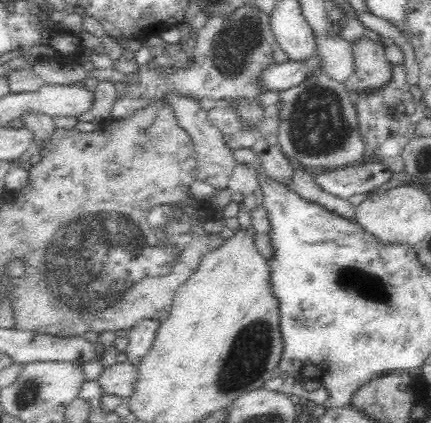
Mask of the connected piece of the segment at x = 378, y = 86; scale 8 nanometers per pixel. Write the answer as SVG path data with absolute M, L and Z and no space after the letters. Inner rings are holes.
M364 40L353 46L353 58L352 74L342 83L352 98L374 95L394 81L395 68L388 63L384 48Z

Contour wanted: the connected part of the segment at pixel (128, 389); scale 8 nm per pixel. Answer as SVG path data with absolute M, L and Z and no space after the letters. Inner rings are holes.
M127 361L105 368L102 378L98 380L105 394L115 394L124 400L134 395L138 382L140 382L139 367Z

